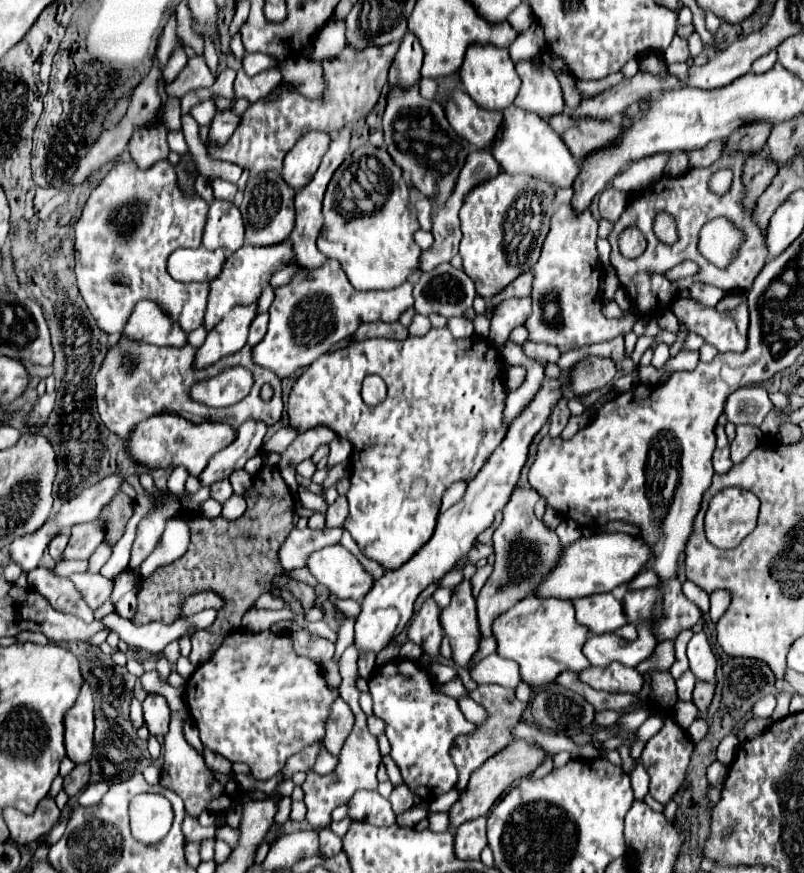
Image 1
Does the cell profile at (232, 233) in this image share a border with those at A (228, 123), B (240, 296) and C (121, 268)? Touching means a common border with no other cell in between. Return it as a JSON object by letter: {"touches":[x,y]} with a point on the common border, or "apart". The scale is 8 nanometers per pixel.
{"A":"apart","B":{"touches":[236,249]},"C":{"touches":[204,224]}}

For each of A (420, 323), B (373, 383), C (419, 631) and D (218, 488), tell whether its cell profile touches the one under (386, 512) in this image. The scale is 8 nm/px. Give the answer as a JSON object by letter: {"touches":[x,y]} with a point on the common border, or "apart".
{"A":{"touches":[420,335]},"B":{"touches":[385,386]},"C":"apart","D":"apart"}

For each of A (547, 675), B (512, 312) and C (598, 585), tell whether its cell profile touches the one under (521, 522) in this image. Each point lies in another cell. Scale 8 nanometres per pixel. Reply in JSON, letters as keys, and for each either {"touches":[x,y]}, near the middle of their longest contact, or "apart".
{"A":{"touches":[505,612]},"B":"apart","C":{"touches":[546,571]}}

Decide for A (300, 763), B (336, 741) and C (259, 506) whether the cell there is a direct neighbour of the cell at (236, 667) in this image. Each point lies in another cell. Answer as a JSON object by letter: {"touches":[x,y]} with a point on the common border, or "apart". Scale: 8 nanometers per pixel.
{"A":{"touches":[299,751]},"B":{"touches":[328,718]},"C":{"touches":[229,632]}}

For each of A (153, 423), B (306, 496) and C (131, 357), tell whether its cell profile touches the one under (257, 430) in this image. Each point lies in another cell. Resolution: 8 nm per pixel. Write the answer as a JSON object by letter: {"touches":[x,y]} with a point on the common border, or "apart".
{"A":{"touches":[218,452]},"B":"apart","C":{"touches":[253,420]}}

